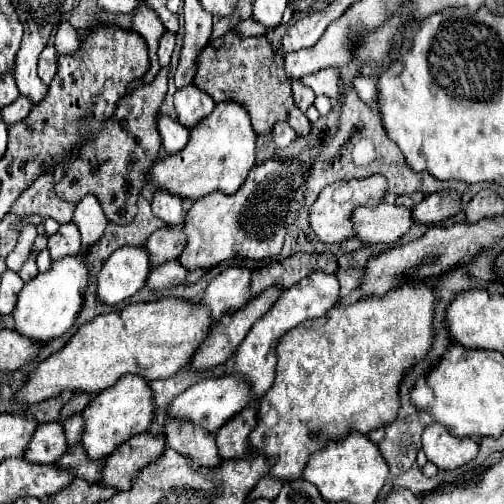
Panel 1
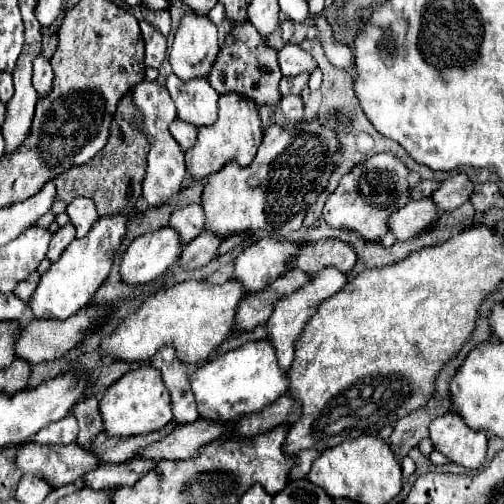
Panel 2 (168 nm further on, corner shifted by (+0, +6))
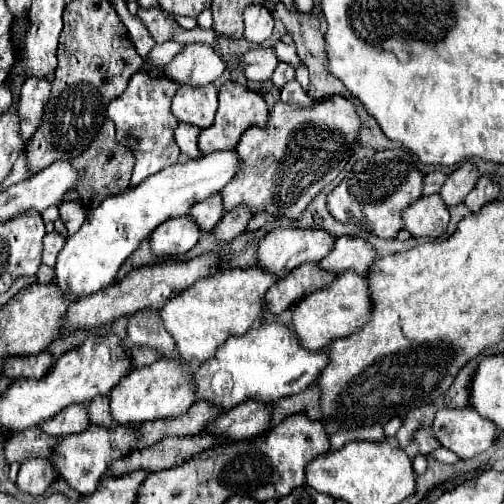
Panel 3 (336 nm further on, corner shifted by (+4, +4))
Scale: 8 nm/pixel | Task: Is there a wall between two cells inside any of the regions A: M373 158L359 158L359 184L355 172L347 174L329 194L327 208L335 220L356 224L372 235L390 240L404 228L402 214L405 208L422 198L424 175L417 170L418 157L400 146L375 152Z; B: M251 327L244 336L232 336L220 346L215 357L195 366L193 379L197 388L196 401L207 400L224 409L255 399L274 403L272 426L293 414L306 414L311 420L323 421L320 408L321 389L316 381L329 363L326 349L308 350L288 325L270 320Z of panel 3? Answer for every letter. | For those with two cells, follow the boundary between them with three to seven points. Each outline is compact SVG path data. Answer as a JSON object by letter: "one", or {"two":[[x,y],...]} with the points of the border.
{"A":"one","B":{"two":[[315,383],[308,385],[302,391],[281,397],[274,403]]}}

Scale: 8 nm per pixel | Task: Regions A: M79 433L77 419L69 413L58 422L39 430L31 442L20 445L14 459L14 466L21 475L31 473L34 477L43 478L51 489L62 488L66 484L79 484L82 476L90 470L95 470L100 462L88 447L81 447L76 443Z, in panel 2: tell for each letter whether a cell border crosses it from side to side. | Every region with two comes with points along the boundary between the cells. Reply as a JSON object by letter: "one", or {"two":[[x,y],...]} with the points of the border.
{"A":{"two":[[31,442],[33,441],[40,445],[65,445],[73,441],[75,442]]}}

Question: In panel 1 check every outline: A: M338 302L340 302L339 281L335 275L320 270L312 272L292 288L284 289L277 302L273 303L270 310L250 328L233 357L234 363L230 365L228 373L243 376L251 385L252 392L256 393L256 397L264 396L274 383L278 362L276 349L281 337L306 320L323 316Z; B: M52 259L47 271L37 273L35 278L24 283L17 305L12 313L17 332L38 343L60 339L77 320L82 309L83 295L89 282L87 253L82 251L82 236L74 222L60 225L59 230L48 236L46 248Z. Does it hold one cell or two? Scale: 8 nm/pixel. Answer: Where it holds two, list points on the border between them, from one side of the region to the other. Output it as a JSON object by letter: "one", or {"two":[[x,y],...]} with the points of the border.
{"A":"one","B":{"two":[[82,252],[74,255],[64,255],[52,261]]}}

